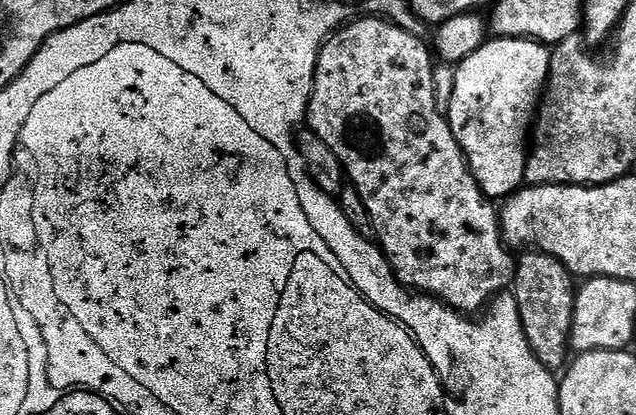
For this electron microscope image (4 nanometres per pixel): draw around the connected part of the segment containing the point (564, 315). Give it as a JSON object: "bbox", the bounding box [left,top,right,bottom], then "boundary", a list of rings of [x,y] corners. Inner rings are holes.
{"bbox":[510,248,577,372],"boundary":[[[528,248],[521,254],[524,255],[519,255],[516,258],[516,277],[510,293],[516,297],[518,316],[522,316],[522,328],[526,332],[526,340],[530,344],[534,356],[538,356],[538,360],[542,360],[542,364],[547,370],[553,372],[563,371],[570,362],[572,321],[574,320],[577,291],[577,287],[572,286],[574,276],[554,256],[544,254],[540,250]]]}

